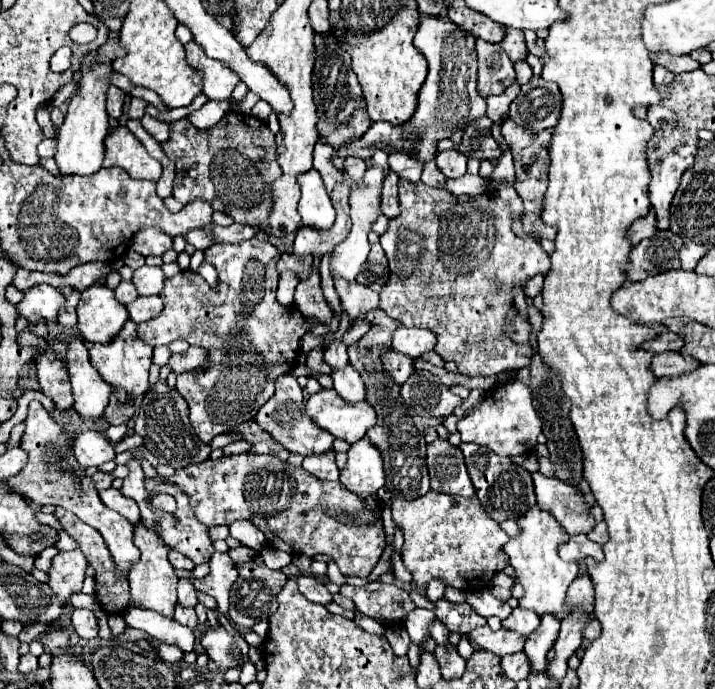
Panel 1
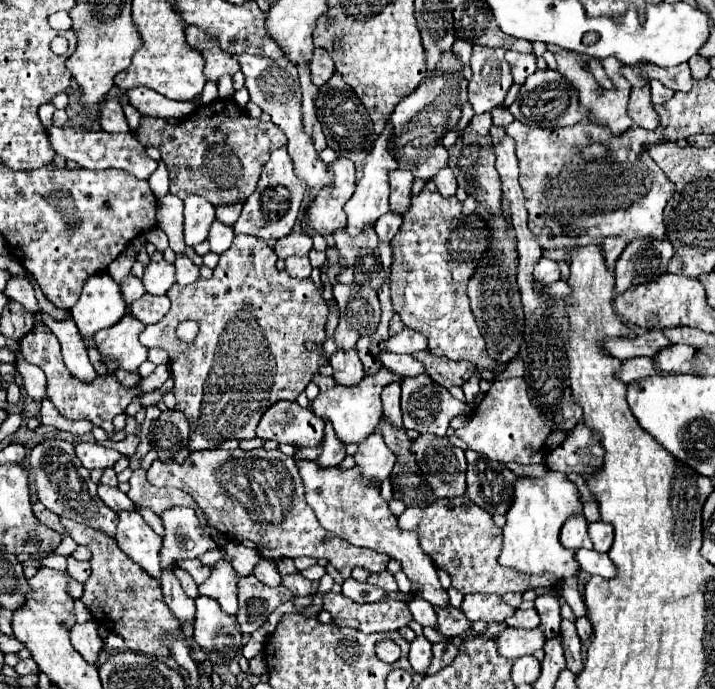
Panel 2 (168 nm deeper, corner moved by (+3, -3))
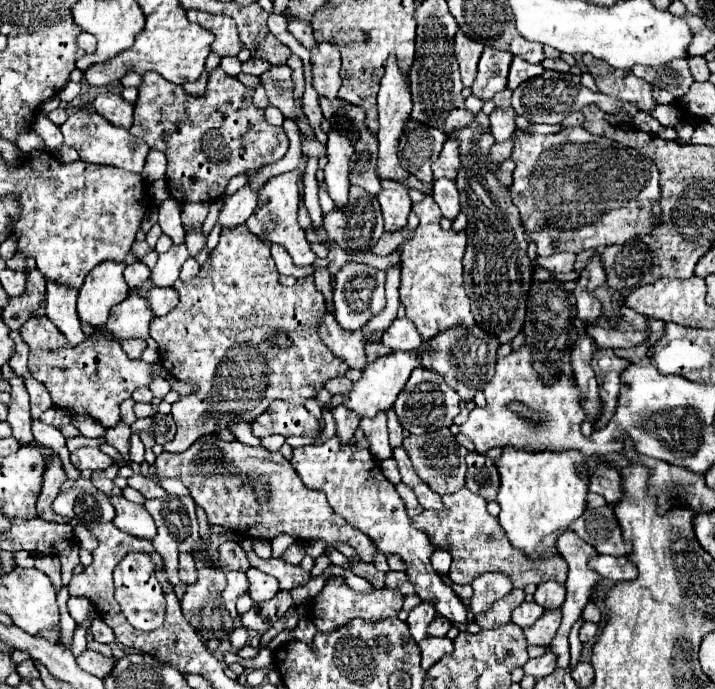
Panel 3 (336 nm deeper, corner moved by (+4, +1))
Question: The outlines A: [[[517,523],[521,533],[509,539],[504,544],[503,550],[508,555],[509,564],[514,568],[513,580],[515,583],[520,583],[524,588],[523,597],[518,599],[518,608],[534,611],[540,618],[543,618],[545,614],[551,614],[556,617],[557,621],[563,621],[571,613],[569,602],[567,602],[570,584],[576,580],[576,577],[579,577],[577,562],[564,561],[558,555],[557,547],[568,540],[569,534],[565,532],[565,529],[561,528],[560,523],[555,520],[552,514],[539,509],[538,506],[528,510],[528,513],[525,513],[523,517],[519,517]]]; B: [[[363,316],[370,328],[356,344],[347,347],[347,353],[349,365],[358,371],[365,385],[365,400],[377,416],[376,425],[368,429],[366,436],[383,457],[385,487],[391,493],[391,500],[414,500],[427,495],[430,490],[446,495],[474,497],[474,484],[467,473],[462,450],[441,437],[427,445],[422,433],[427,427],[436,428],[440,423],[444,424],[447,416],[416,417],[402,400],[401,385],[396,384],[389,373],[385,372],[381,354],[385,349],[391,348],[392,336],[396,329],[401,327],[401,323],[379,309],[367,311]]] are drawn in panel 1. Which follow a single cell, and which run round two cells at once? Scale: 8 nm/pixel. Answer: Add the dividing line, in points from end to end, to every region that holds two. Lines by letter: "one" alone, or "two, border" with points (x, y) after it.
A: one
B: two, border (427, 445), (425, 462), (431, 489)

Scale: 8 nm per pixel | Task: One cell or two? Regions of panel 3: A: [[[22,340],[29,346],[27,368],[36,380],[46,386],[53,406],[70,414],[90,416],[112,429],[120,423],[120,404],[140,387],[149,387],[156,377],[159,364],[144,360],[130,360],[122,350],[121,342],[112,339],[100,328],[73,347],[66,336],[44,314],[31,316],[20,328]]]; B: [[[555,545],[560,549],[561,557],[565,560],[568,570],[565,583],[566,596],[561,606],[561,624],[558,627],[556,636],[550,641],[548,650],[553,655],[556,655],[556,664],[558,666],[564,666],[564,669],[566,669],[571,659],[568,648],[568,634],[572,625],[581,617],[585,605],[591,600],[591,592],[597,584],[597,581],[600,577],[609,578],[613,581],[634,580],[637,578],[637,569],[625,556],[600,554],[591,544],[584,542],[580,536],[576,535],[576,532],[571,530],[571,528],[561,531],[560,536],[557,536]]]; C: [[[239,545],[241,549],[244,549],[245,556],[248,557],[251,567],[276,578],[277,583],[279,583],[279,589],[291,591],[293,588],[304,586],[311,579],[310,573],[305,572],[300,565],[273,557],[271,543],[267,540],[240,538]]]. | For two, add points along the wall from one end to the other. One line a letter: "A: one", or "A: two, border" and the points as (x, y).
A: one
B: two, border (598, 552), (587, 562), (587, 565), (600, 576)
C: two, border (253, 539), (251, 547), (261, 557), (265, 559), (272, 557)

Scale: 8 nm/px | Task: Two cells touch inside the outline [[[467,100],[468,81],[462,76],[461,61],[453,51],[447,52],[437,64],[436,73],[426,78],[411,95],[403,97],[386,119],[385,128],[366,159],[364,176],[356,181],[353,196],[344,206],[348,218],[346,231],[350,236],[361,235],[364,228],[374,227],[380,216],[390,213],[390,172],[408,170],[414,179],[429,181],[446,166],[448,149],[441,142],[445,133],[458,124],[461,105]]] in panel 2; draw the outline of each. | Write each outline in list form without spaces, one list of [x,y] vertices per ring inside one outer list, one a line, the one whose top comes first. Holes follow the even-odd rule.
[[[453,51],[443,54],[436,73],[418,86],[411,95],[403,97],[395,107],[391,119],[392,136],[389,151],[398,162],[398,169],[412,172],[414,179],[432,180],[448,161],[448,149],[441,143],[443,136],[458,124],[461,105],[468,100],[468,81],[462,76],[461,61]]]
[[[386,119],[385,128],[381,135],[378,136],[373,149],[369,153],[369,157],[366,159],[366,164],[363,168],[364,176],[356,181],[353,196],[345,203],[344,211],[348,218],[346,231],[352,237],[361,235],[364,228],[374,227],[380,216],[390,213],[389,174],[393,170],[398,170],[398,162],[395,160],[392,152],[389,151],[388,144],[392,136],[392,128],[391,119]]]

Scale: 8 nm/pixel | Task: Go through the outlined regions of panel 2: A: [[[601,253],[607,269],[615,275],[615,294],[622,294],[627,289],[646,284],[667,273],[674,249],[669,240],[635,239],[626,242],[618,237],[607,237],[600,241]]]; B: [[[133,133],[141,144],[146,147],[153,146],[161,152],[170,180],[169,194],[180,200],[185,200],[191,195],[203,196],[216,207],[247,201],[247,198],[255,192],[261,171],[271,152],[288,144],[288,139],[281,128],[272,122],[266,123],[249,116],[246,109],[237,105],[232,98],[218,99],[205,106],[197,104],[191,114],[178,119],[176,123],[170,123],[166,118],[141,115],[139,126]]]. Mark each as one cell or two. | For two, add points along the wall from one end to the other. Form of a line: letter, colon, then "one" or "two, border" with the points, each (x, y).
A: two, border (628, 243), (615, 260), (613, 265), (614, 272)
B: one

